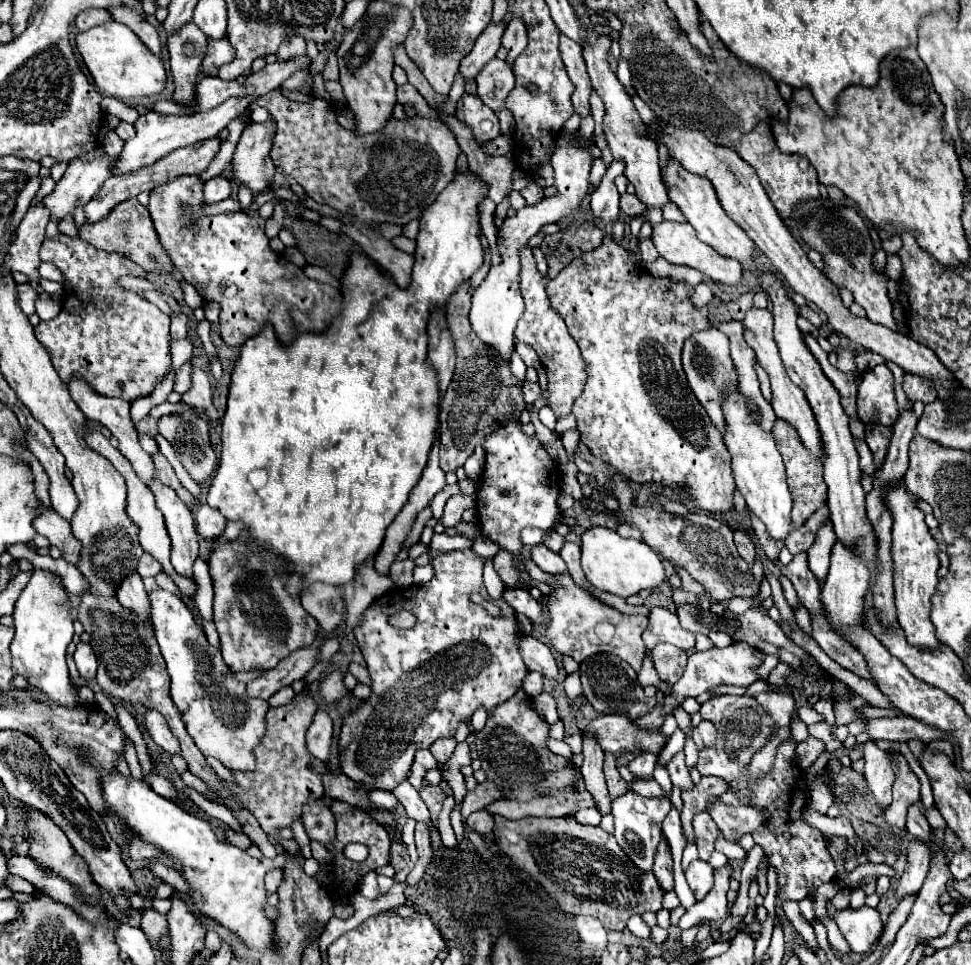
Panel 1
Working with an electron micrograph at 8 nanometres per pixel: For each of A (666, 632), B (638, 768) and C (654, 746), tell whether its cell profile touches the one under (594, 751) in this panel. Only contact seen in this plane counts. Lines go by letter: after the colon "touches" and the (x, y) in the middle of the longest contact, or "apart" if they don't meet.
A: apart
B: apart
C: touches (596, 737)

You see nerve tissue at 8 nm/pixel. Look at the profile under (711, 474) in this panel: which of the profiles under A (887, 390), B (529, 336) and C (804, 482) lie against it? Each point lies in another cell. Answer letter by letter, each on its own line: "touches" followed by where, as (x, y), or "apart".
A: apart
B: touches (574, 341)
C: apart

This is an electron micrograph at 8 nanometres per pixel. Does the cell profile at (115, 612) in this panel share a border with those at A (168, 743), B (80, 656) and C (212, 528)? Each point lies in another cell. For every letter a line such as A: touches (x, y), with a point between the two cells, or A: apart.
A: touches (168, 726)
B: touches (96, 658)
C: apart

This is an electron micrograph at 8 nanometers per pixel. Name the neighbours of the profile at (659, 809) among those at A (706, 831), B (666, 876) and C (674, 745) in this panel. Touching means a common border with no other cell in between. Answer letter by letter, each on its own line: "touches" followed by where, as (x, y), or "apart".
A: apart
B: touches (655, 853)
C: apart

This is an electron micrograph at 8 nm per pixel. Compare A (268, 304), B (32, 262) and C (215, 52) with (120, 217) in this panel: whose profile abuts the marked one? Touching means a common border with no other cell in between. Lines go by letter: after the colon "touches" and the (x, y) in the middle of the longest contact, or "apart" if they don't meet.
A: touches (158, 235)
B: apart
C: apart

